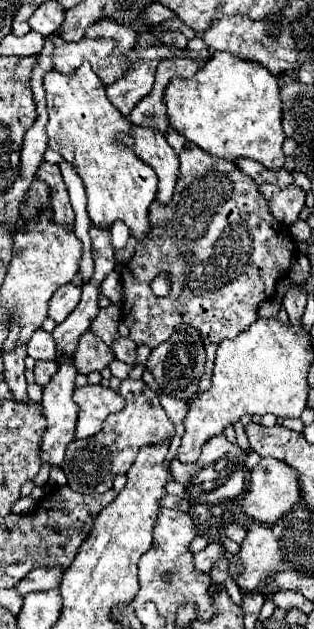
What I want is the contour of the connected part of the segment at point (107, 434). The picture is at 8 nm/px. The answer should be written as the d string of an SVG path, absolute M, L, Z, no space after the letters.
M126 379L118 391L126 399L126 407L118 413L106 417L102 431L90 439L74 439L62 463L62 469L68 477L68 483L74 491L84 495L104 493L112 487L112 481L118 473L126 473L136 459L136 453L142 445L156 445L166 437L174 437L174 425L170 423L164 407L158 401L158 395L150 391L146 383L136 383Z

